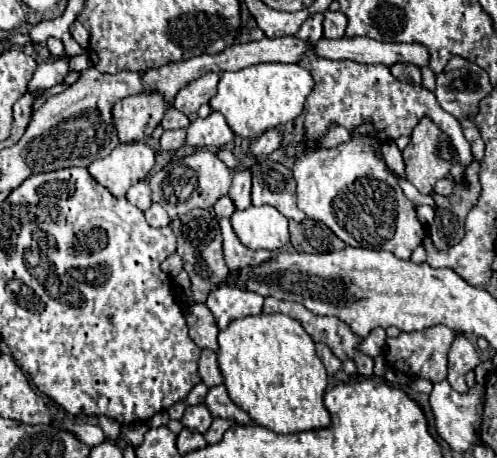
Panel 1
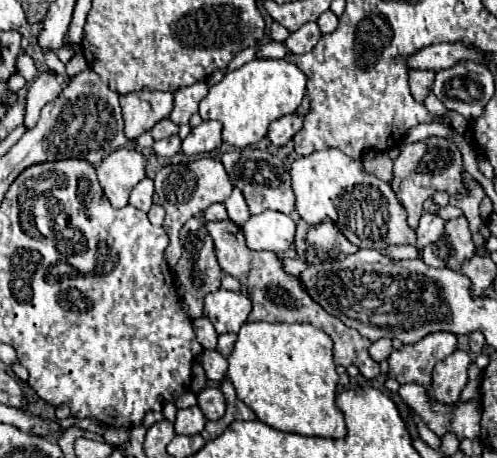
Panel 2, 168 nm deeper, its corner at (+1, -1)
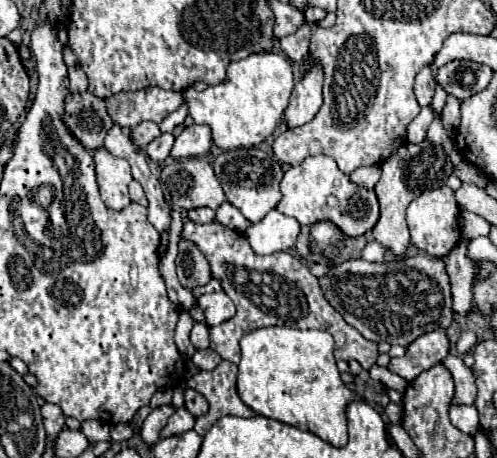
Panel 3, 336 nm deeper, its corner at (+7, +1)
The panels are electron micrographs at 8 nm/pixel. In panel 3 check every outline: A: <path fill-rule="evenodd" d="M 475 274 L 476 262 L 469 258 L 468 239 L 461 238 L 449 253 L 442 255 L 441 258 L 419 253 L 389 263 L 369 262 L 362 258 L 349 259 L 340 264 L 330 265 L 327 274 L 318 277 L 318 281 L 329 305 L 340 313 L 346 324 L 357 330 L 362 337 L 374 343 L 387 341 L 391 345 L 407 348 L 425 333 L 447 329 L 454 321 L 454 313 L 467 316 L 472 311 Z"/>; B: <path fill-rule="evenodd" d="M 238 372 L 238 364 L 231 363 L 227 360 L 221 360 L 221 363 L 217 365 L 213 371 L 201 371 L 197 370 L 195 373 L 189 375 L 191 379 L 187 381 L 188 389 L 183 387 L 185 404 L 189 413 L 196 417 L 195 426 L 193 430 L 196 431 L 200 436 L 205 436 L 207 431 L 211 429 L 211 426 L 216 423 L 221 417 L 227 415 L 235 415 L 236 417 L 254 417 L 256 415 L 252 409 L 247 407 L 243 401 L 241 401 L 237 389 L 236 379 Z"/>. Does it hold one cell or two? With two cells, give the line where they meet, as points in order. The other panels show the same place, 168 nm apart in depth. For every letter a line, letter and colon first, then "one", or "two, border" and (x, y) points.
A: two, border (441, 258), (449, 279), (452, 299), (451, 307), (454, 312)
B: two, border (193, 389), (197, 390), (208, 402), (207, 412), (196, 417)

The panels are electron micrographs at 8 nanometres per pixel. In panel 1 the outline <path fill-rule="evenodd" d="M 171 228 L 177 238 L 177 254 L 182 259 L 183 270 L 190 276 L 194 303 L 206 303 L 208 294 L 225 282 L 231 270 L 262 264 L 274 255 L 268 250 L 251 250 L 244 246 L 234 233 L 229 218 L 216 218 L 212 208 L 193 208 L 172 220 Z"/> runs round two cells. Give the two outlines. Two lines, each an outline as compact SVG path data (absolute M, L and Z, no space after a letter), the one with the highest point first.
M193 208L172 220L171 228L177 238L177 254L182 259L183 270L186 270L192 283L191 300L194 303L206 303L208 294L224 283L231 272L224 259L219 218L216 218L212 208Z
M221 218L219 222L223 237L224 259L229 270L262 264L273 257L274 254L271 251L251 250L251 248L244 246L234 233L229 218Z

